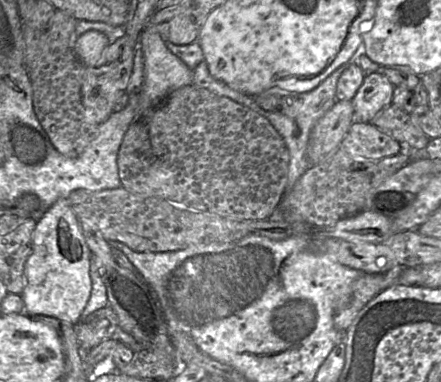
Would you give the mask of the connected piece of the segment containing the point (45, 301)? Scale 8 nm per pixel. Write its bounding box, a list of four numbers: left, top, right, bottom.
[21,198,91,324]

